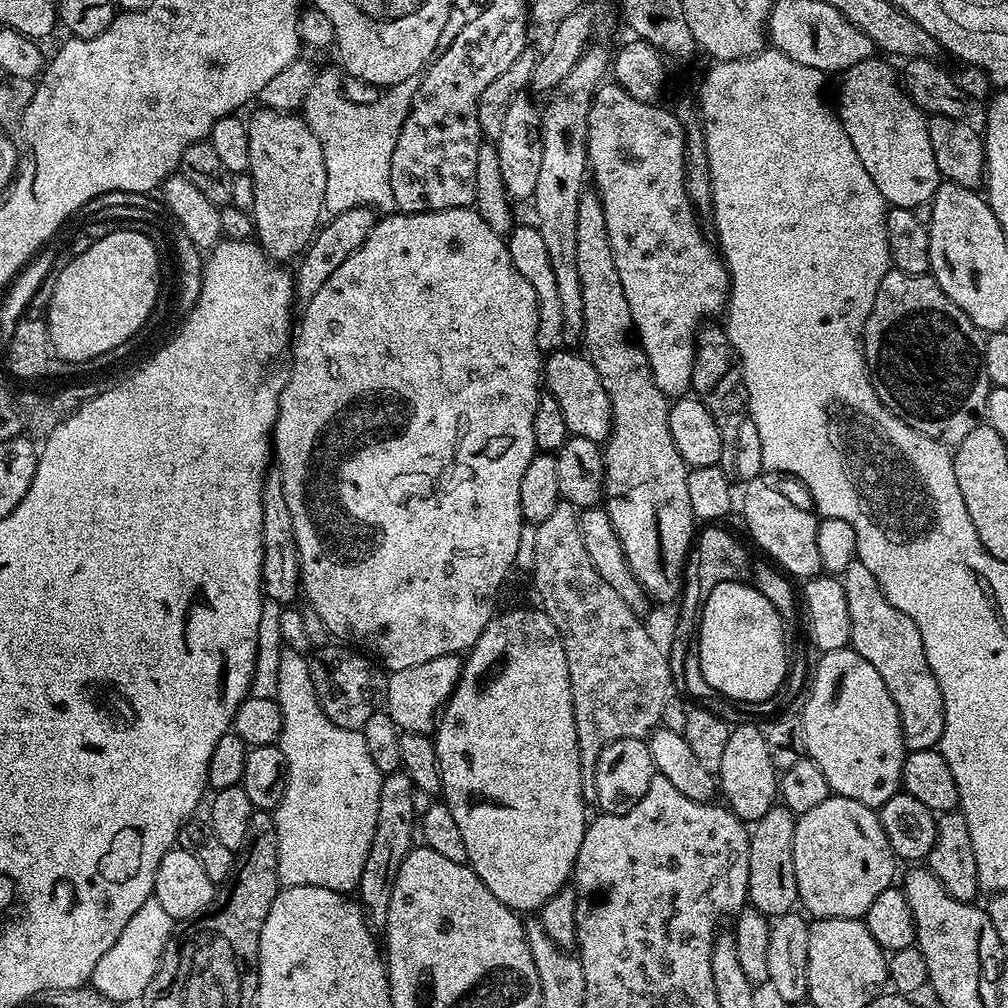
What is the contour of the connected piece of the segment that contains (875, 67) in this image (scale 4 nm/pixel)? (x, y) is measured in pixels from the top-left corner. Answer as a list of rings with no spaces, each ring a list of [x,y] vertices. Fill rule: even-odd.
[[[863,60],[839,73],[840,89],[836,92],[835,107],[838,109],[840,125],[846,130],[854,150],[858,150],[858,158],[862,158],[866,174],[874,178],[874,186],[878,186],[884,201],[893,208],[916,210],[919,209],[919,204],[927,205],[936,195],[936,188],[942,183],[942,177],[938,170],[938,162],[934,162],[934,149],[930,147],[925,113],[921,112],[919,106],[904,93],[904,85],[897,69],[895,72],[887,64],[889,61],[884,60]]]

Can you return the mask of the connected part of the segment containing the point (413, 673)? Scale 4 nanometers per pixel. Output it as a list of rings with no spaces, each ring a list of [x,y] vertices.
[[[453,654],[442,658],[430,658],[422,666],[406,666],[406,670],[391,673],[386,680],[386,710],[401,733],[433,731],[438,717],[448,702],[448,697],[460,680],[462,660]]]

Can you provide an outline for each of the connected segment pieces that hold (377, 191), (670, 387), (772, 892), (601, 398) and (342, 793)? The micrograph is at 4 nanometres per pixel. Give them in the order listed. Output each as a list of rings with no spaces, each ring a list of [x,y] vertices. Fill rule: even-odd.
[[[322,67],[317,71],[302,109],[302,119],[314,130],[326,162],[324,212],[337,214],[352,207],[367,207],[391,213],[396,203],[390,190],[390,158],[412,108],[420,76],[411,76],[392,85],[374,102],[355,104],[344,97],[342,76],[337,72]]]
[[[615,82],[601,83],[597,88],[592,105],[590,106],[590,118],[588,119],[588,162],[590,165],[591,179],[596,179],[595,191],[600,197],[604,213],[606,214],[606,230],[610,234],[610,250],[614,250],[614,266],[618,266],[618,278],[622,282],[622,290],[626,294],[626,302],[630,302],[630,314],[632,315],[632,326],[634,335],[643,348],[646,358],[650,362],[650,370],[654,382],[664,391],[669,398],[680,398],[691,389],[692,371],[696,361],[696,345],[698,333],[705,322],[711,316],[716,316],[725,311],[730,295],[730,277],[728,265],[724,263],[721,253],[714,247],[713,241],[704,237],[700,229],[698,213],[688,200],[688,191],[684,185],[685,165],[685,138],[684,127],[676,120],[675,111],[659,108],[659,103],[638,102],[638,98],[630,98],[626,90],[622,90]]]
[[[774,806],[762,818],[751,825],[748,833],[748,857],[750,878],[748,879],[747,903],[769,918],[793,911],[798,904],[798,882],[794,878],[794,826],[796,817],[783,806]]]
[[[553,351],[543,361],[542,380],[547,391],[558,402],[566,428],[573,436],[590,438],[597,442],[607,441],[612,435],[612,407],[606,394],[606,386],[598,378],[598,370],[594,370],[587,355],[579,351],[560,351]]]
[[[285,648],[278,662],[278,690],[275,701],[280,705],[282,730],[278,741],[288,763],[288,785],[282,802],[274,809],[278,834],[278,874],[284,886],[314,886],[352,894],[360,887],[362,866],[374,842],[378,822],[378,798],[382,774],[370,758],[363,731],[339,728],[322,710],[312,681],[309,657],[293,648]]]

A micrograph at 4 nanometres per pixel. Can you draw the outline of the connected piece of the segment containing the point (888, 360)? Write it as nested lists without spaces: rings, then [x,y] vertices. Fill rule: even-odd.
[[[889,270],[878,286],[878,294],[874,298],[874,306],[864,323],[864,334],[862,337],[864,362],[868,366],[868,377],[874,386],[874,394],[878,394],[882,406],[886,406],[898,419],[906,422],[906,426],[926,434],[926,438],[934,438],[940,441],[941,444],[949,446],[960,444],[962,438],[966,438],[966,434],[970,434],[970,430],[974,430],[982,423],[982,417],[986,410],[986,398],[988,397],[990,385],[988,375],[984,369],[985,339],[985,333],[976,328],[974,322],[970,322],[970,318],[966,318],[966,314],[962,314],[962,310],[958,310],[958,306],[954,306],[954,302],[950,302],[950,298],[946,298],[946,294],[940,289],[938,282],[932,275],[925,274],[919,276],[918,274],[906,274],[905,272]]]

